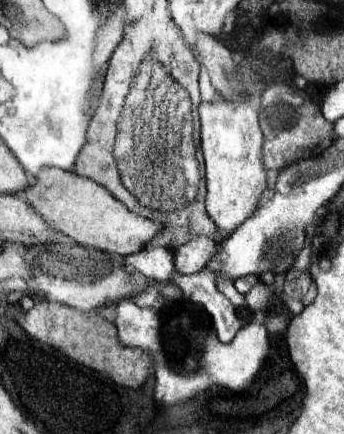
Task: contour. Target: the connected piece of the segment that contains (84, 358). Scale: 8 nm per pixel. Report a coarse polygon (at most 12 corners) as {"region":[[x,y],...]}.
{"region":[[37,300],[19,324],[121,386],[153,376],[145,350],[123,348],[115,324]]}

